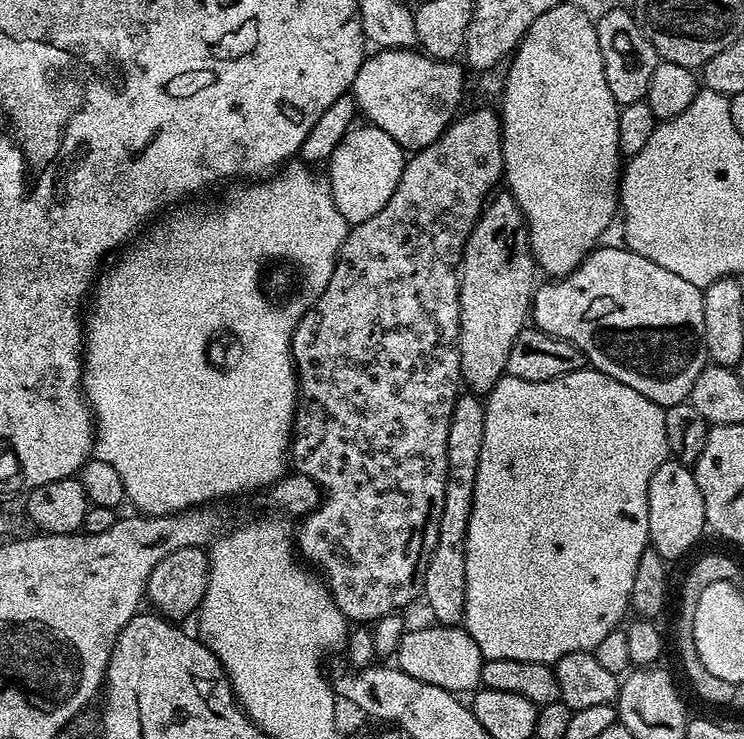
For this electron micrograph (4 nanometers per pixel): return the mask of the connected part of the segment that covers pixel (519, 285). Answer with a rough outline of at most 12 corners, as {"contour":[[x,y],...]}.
{"contour":[[500,190],[464,247],[460,379],[487,394],[530,320],[538,265]]}

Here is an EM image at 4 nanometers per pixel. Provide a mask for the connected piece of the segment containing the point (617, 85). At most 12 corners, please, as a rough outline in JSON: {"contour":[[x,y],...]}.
{"contour":[[635,15],[595,21],[617,105],[645,99],[658,57]]}

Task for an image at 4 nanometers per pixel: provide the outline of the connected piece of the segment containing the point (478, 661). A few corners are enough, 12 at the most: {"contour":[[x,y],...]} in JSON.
{"contour":[[463,626],[405,631],[395,667],[457,694],[485,659]]}

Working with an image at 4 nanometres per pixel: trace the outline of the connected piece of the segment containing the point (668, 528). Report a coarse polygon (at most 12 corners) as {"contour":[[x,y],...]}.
{"contour":[[665,460],[648,487],[648,538],[665,562],[706,532],[693,469]]}

